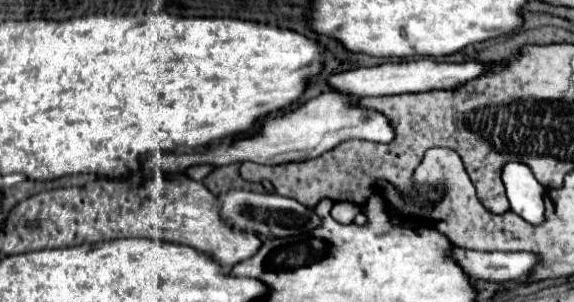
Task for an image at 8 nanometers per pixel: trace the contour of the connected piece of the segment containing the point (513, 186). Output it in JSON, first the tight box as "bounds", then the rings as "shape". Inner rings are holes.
{"bounds":[502,163,544,225],"shape":[[[506,163],[502,181],[510,201],[510,209],[532,225],[544,221],[544,187],[536,181],[524,163]]]}

